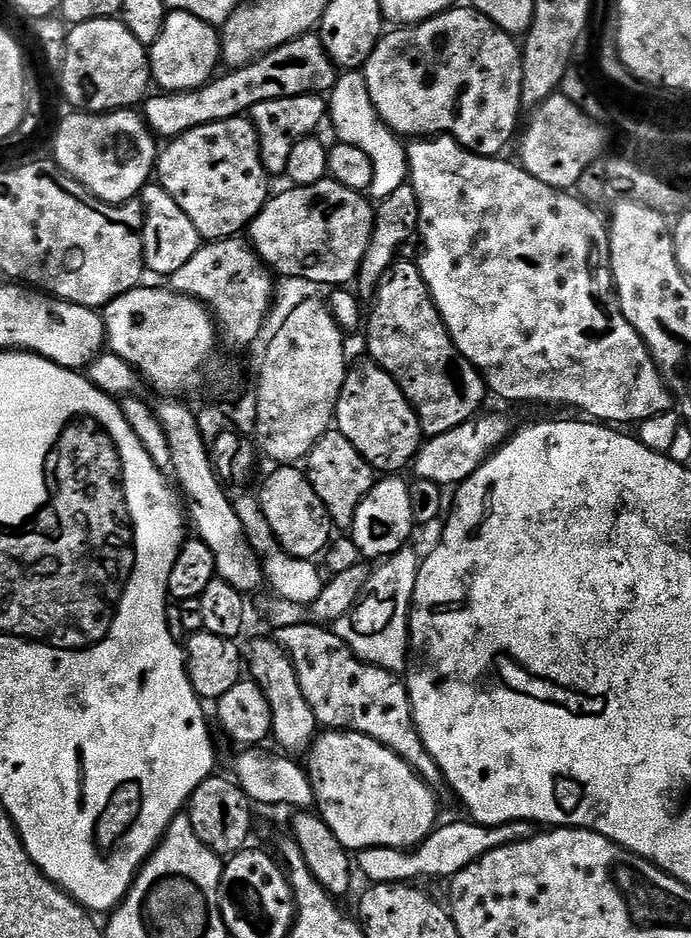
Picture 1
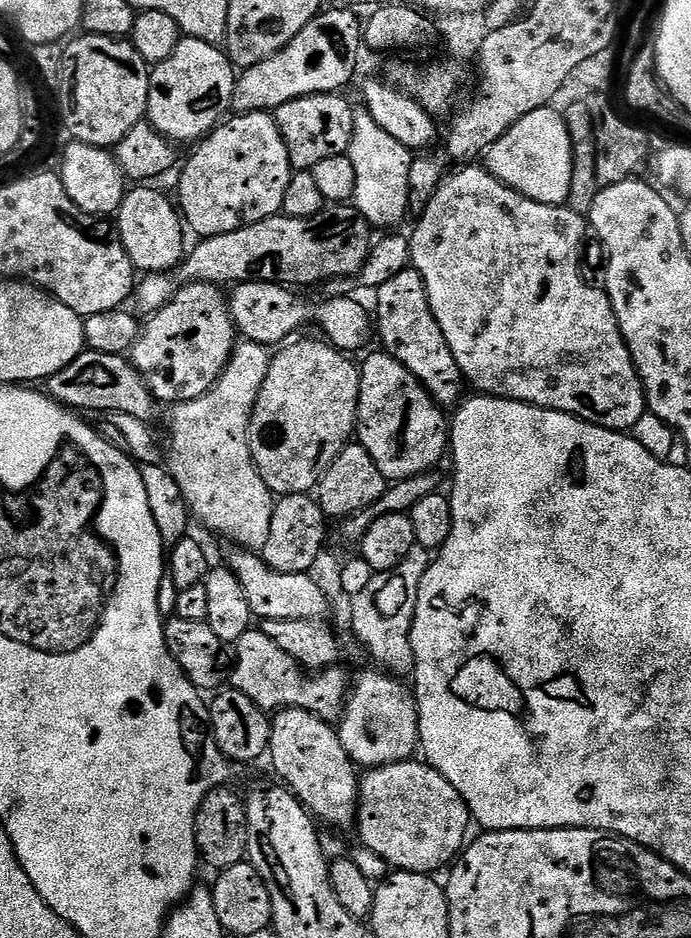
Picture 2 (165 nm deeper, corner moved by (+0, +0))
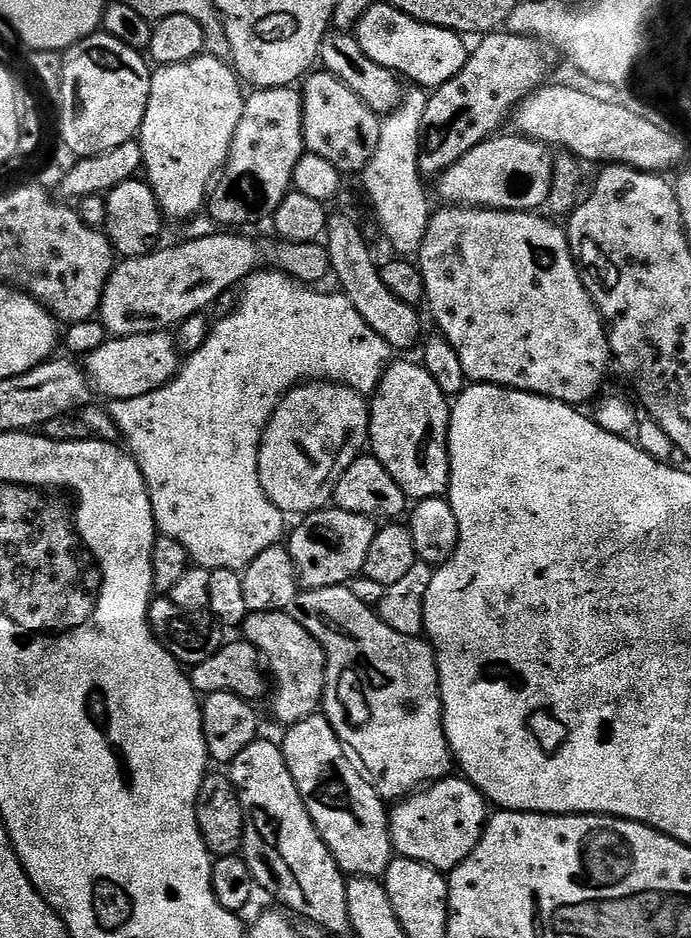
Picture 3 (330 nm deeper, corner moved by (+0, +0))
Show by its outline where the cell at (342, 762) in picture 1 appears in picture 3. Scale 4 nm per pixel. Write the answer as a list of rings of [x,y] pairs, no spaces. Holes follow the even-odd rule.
[[[452,779],[429,784],[391,809],[388,829],[397,857],[422,862],[448,874],[470,855],[474,846],[478,846],[484,825],[488,823],[490,805],[470,781]]]

